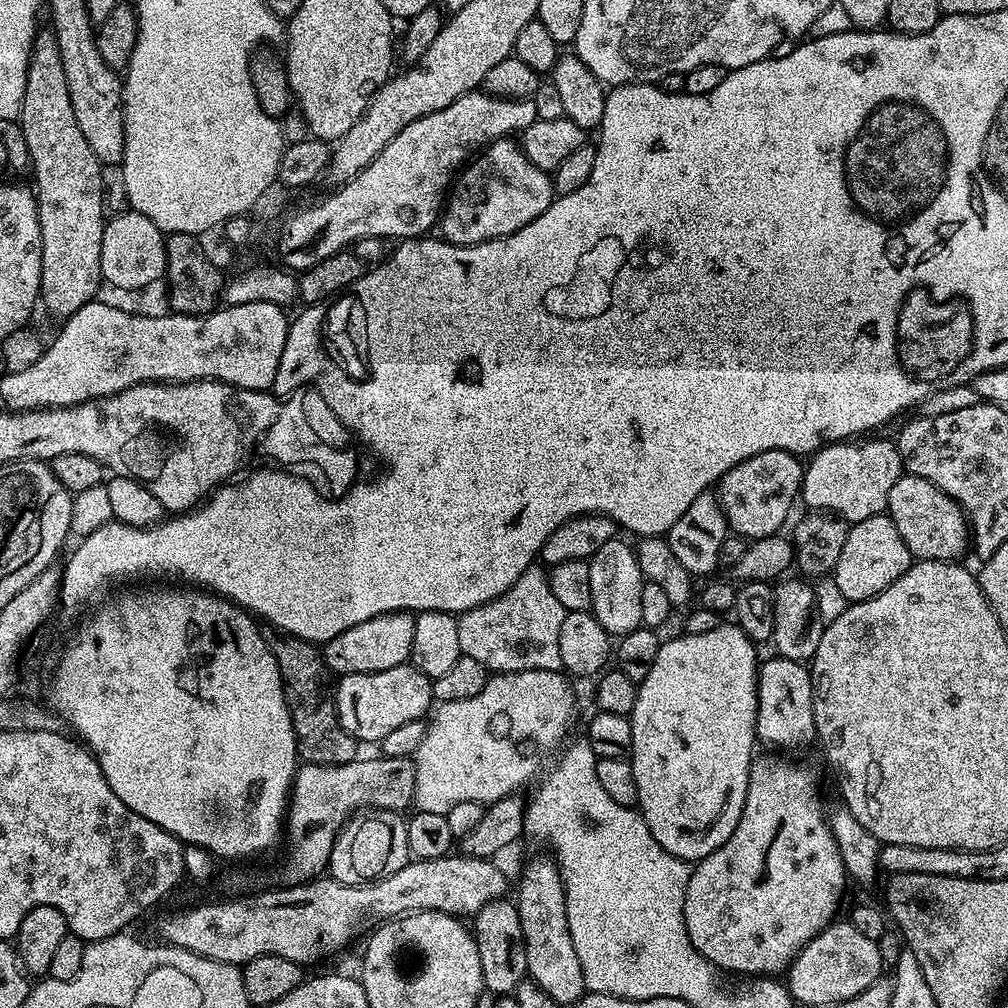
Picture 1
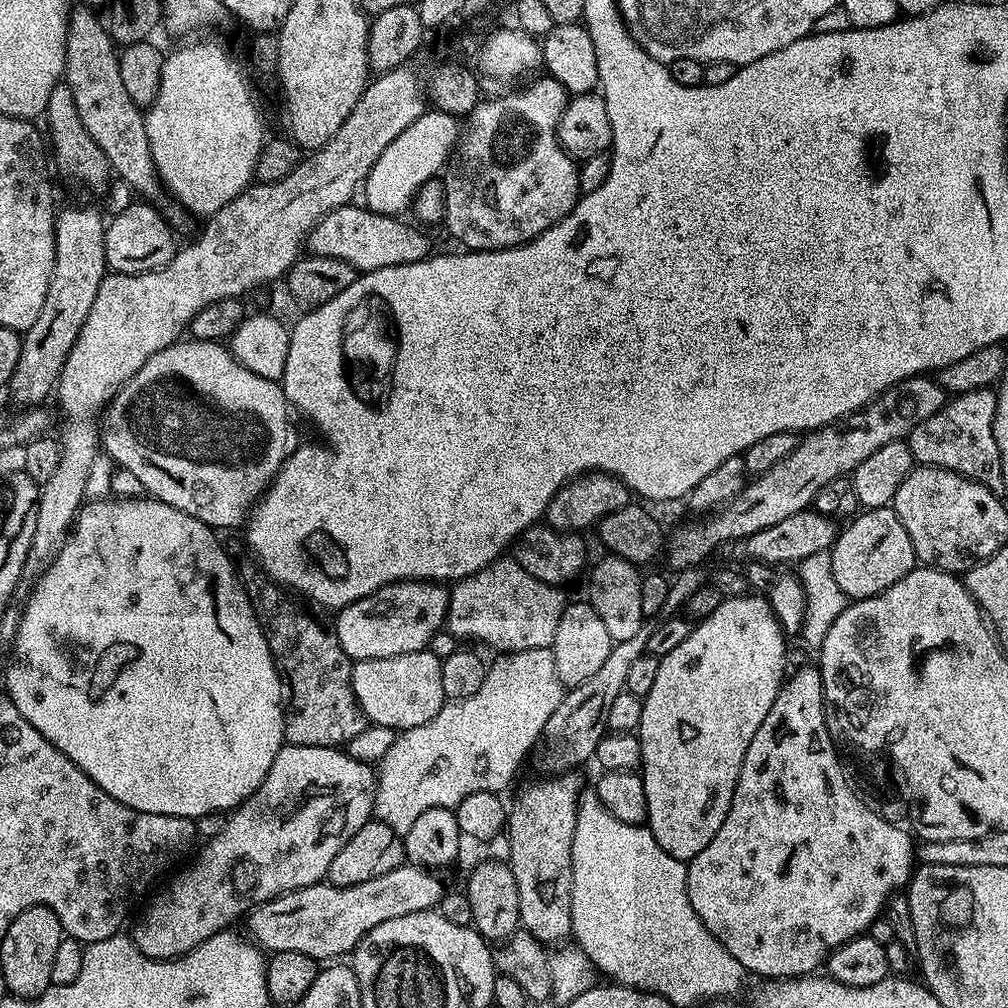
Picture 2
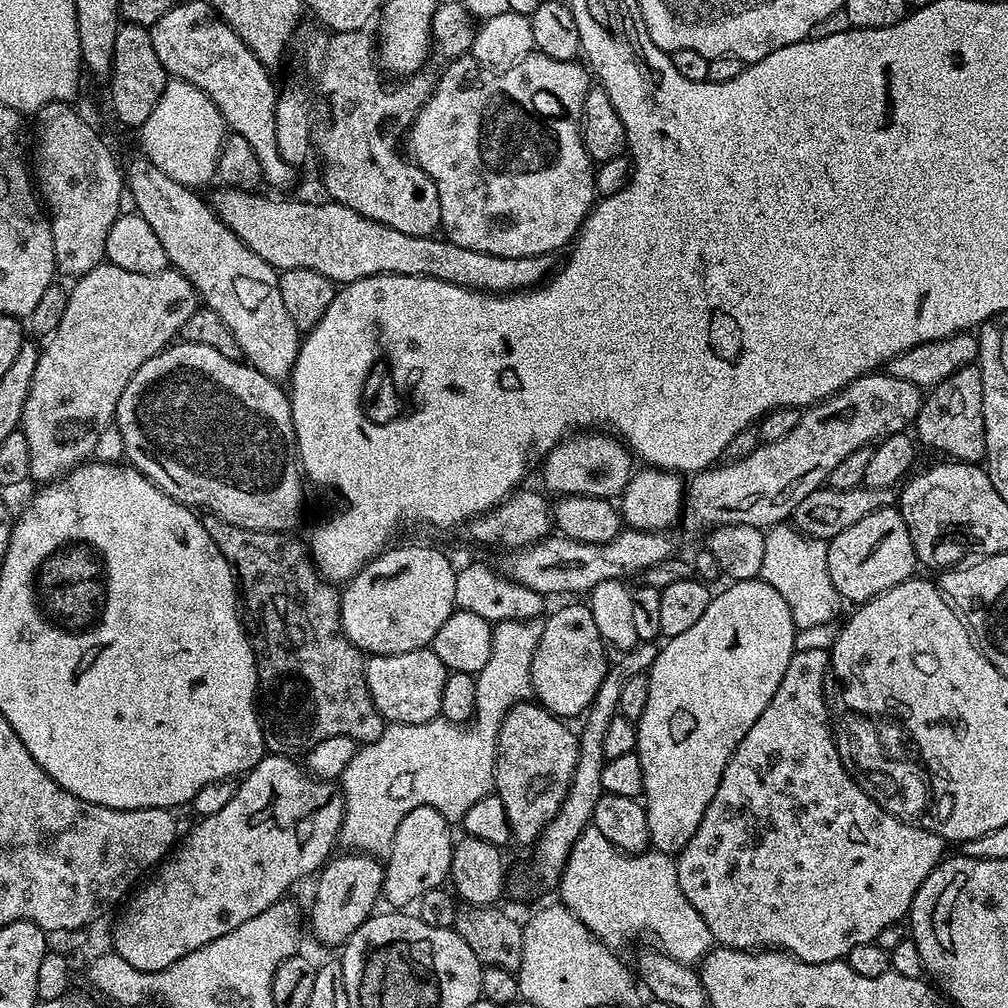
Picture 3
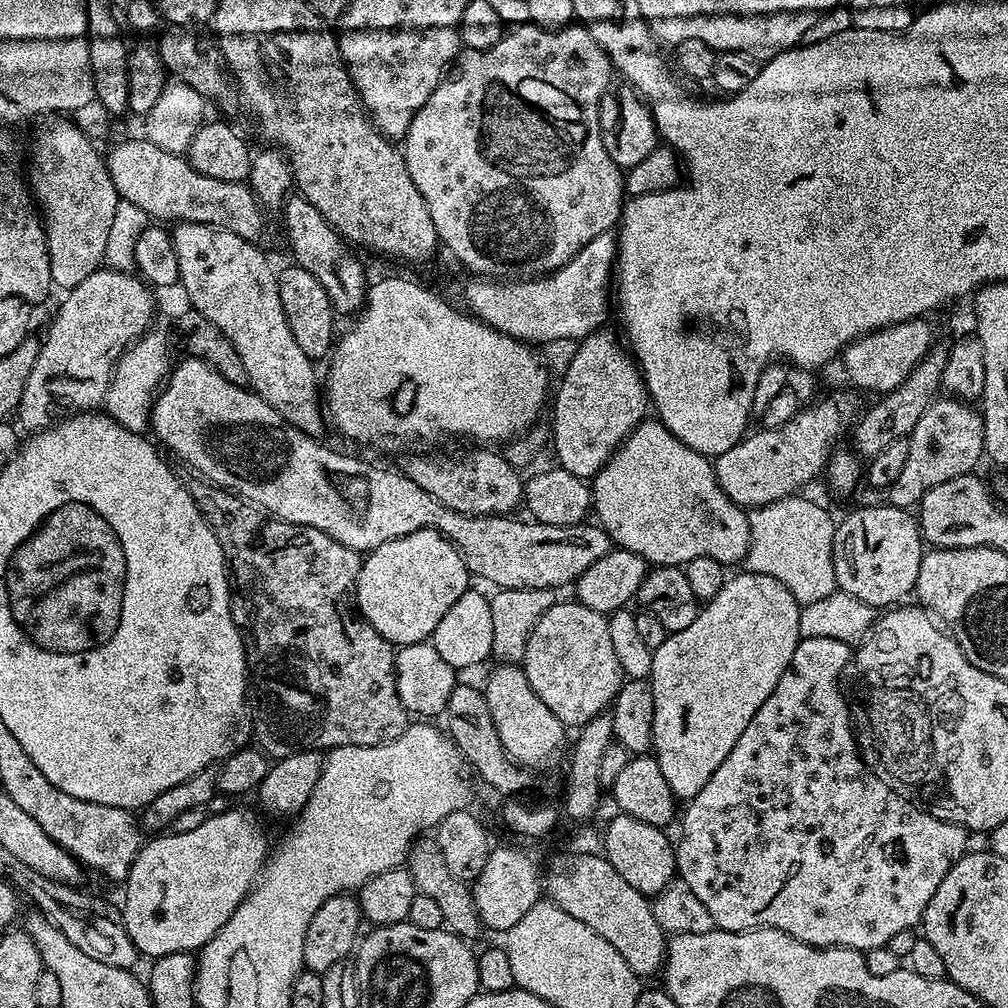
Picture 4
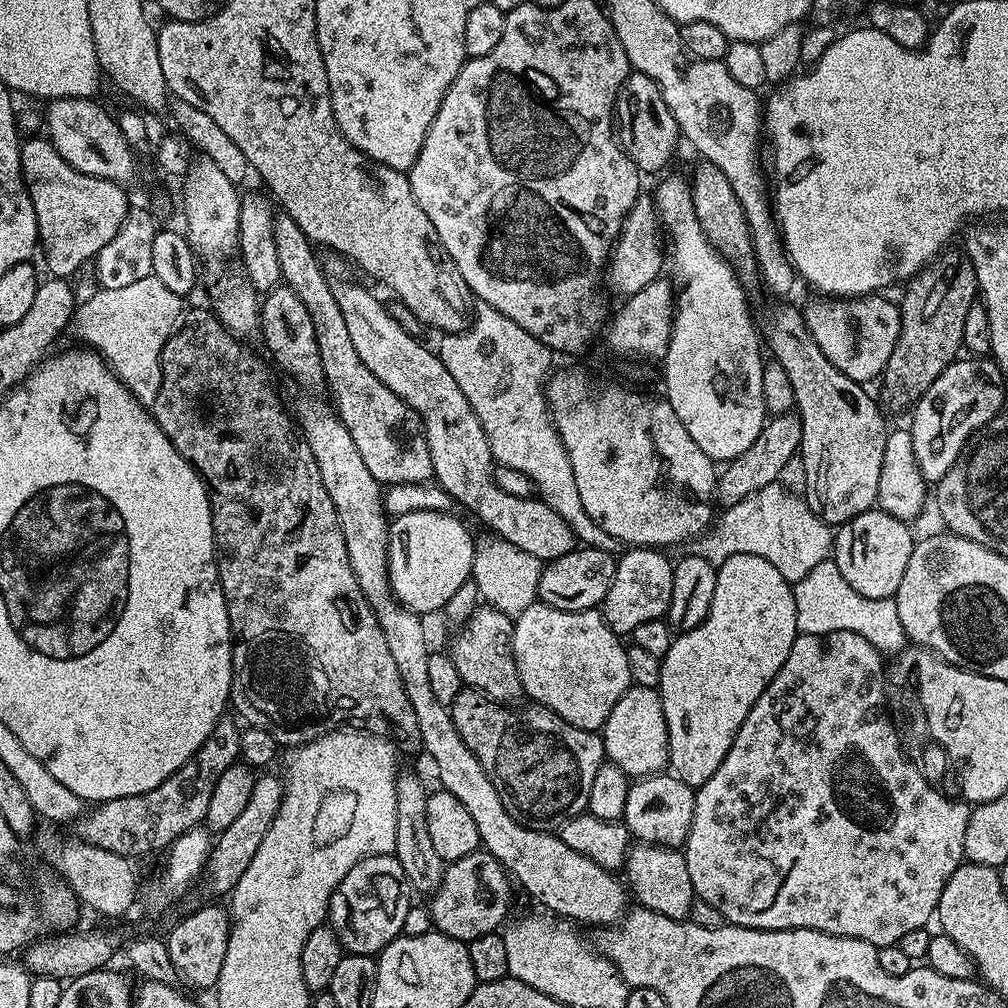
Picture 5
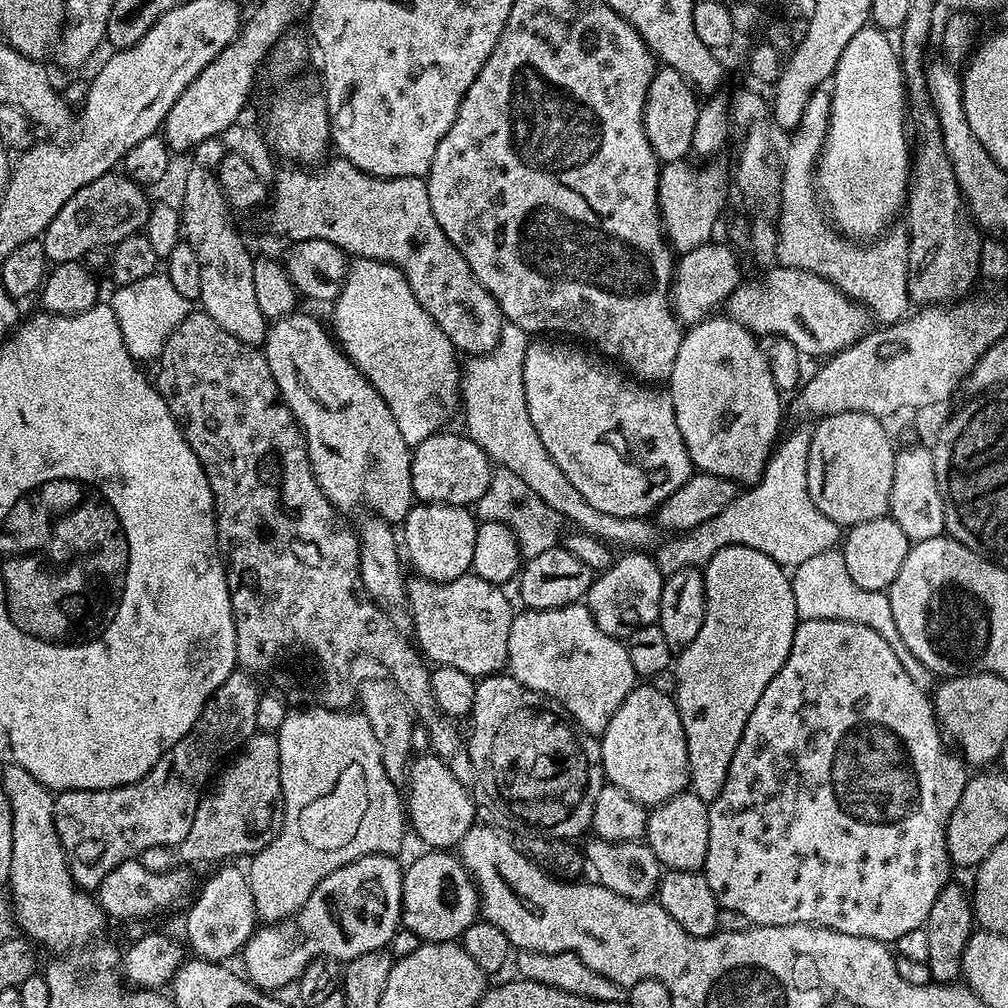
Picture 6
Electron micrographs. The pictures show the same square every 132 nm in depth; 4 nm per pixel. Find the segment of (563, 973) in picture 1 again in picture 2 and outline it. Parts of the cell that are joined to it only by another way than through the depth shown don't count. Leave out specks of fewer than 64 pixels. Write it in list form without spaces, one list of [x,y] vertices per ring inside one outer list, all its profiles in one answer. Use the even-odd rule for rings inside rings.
[[[560,774],[556,780],[540,780],[529,788],[524,788],[510,804],[506,837],[508,836],[508,856],[506,863],[512,870],[518,902],[520,903],[520,924],[523,931],[545,946],[551,946],[555,940],[567,937],[572,931],[570,914],[570,889],[572,886],[572,839],[576,825],[576,809],[580,803],[582,787],[576,774]]]

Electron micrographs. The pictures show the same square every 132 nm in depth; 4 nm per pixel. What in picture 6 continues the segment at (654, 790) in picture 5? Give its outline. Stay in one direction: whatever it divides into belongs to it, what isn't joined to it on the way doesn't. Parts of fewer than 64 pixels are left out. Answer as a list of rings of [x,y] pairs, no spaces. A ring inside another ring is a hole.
[[[685,790],[653,807],[648,814],[646,842],[665,869],[673,872],[701,871],[706,862],[706,850],[710,846],[708,804],[690,790]]]

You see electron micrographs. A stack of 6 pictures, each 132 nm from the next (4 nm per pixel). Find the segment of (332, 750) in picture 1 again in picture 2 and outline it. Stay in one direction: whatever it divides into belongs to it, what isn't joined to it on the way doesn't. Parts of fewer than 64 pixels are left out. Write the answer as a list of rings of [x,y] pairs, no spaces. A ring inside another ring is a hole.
[[[284,600],[272,608],[272,617],[266,620],[266,635],[276,667],[280,670],[286,685],[286,707],[284,710],[284,739],[298,746],[322,746],[334,748],[347,745],[354,734],[362,734],[370,721],[360,710],[356,695],[352,692],[353,661],[342,650],[338,638],[324,628],[308,612],[303,612],[296,604]]]

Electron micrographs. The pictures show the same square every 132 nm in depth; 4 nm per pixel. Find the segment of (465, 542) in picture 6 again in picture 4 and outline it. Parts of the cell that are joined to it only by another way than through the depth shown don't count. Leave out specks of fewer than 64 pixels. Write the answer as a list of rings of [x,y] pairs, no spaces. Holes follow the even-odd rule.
[[[423,528],[418,530],[414,534],[406,534],[402,538],[397,540],[391,540],[386,542],[382,546],[372,549],[371,552],[367,553],[363,557],[360,565],[360,573],[356,579],[356,586],[354,589],[354,604],[358,609],[359,615],[370,622],[370,626],[374,630],[378,630],[378,634],[382,634],[382,638],[386,638],[394,646],[403,646],[405,644],[419,644],[427,641],[431,637],[432,631],[435,629],[438,622],[441,621],[442,616],[446,614],[447,610],[454,602],[458,601],[458,598],[470,588],[470,573],[468,567],[462,562],[460,557],[460,551],[444,537],[441,532],[435,532],[433,528]]]

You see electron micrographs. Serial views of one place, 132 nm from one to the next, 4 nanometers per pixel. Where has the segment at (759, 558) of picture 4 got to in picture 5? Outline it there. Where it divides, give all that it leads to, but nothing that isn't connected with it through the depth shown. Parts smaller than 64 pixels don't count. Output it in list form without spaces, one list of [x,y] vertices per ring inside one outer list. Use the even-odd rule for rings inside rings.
[[[777,482],[775,484],[771,484],[770,486],[764,486],[756,493],[752,493],[748,497],[742,498],[740,502],[736,502],[733,505],[725,507],[723,511],[721,511],[721,516],[719,513],[719,516],[715,519],[715,522],[711,525],[711,527],[709,527],[708,531],[705,532],[704,535],[696,537],[694,541],[694,547],[696,547],[694,548],[695,555],[706,558],[706,562],[719,566],[722,562],[726,562],[726,558],[734,558],[736,554],[754,554],[755,556],[765,558],[766,561],[770,562],[770,564],[773,565],[775,569],[778,570],[778,572],[782,574],[782,576],[791,584],[798,583],[798,581],[805,578],[805,576],[812,572],[818,564],[829,559],[831,550],[834,546],[834,534],[831,527],[827,525],[823,519],[816,516],[812,510],[810,510],[807,501],[804,500],[803,497],[800,497],[797,493],[796,495],[792,494],[782,485],[783,483]]]

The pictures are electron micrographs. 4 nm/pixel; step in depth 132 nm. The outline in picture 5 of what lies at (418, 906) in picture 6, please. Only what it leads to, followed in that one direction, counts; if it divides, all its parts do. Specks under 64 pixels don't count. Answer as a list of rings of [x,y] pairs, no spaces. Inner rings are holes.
[[[477,850],[466,854],[466,858],[451,861],[444,869],[442,882],[430,896],[435,931],[465,942],[497,931],[509,919],[512,888],[514,884],[508,873],[489,852]]]

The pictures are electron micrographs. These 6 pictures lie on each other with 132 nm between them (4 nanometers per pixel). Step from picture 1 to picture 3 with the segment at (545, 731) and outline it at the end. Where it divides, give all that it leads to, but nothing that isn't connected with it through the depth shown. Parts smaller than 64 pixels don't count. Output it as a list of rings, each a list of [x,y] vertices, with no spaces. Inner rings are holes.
[[[540,618],[534,620],[502,620],[493,627],[490,660],[486,663],[485,668],[476,676],[476,711],[474,713],[474,719],[467,726],[463,724],[452,724],[443,718],[437,718],[430,722],[422,722],[421,724],[389,723],[387,727],[385,727],[383,734],[381,734],[375,742],[357,747],[356,754],[354,758],[350,760],[350,766],[346,766],[342,777],[344,821],[340,827],[340,840],[345,849],[366,852],[368,855],[377,858],[383,857],[388,849],[392,847],[392,843],[394,842],[394,830],[398,830],[398,822],[402,822],[402,818],[406,818],[406,814],[410,814],[410,810],[414,810],[418,806],[425,804],[434,810],[438,810],[449,822],[460,822],[463,821],[466,810],[470,810],[470,806],[474,806],[474,802],[478,802],[478,798],[487,796],[493,791],[496,783],[496,743],[498,742],[498,730],[502,726],[502,722],[510,709],[516,704],[525,703],[525,701],[533,695],[532,663],[534,662],[534,654],[540,645],[543,629],[544,620]]]

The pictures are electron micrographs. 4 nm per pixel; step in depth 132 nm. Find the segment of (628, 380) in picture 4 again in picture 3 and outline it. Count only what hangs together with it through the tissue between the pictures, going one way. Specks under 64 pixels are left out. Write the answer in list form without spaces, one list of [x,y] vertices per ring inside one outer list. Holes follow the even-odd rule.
[[[580,430],[564,437],[542,462],[543,487],[560,496],[593,496],[603,500],[619,497],[634,475],[634,457],[618,436],[603,430]]]

